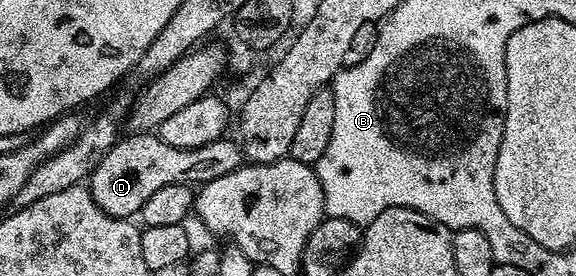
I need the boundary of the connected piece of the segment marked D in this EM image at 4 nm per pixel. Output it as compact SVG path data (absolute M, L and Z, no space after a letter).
M154 132L120 136L105 159L101 159L101 163L97 163L91 172L89 188L93 199L97 207L109 215L134 218L149 195L161 191L161 187L169 187L173 183L185 185L221 179L221 175L229 175L229 171L244 164L242 148L236 142L234 145L227 140L205 143L196 149L182 149L169 147L169 143L165 143Z

